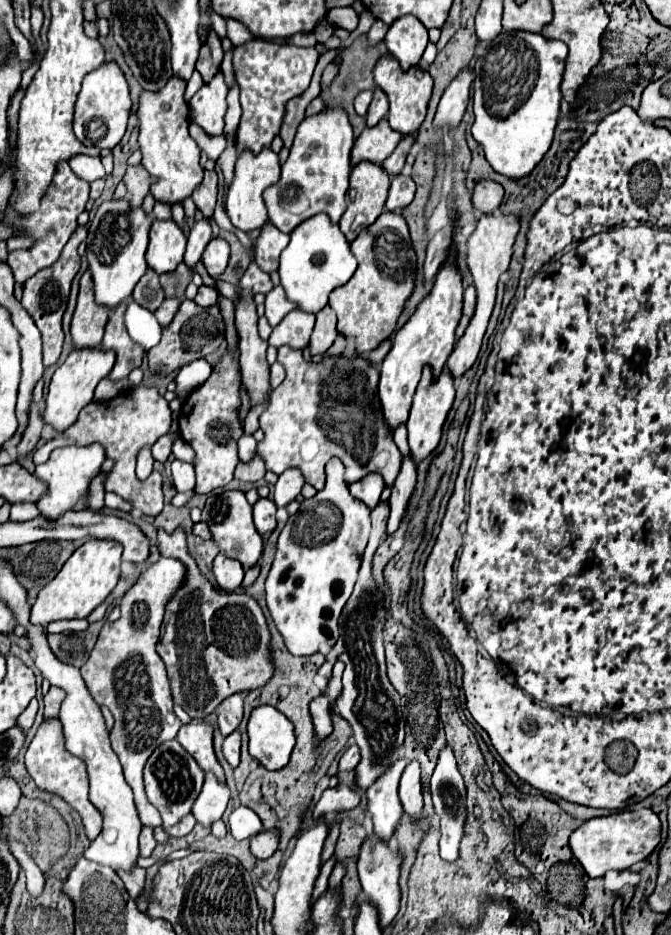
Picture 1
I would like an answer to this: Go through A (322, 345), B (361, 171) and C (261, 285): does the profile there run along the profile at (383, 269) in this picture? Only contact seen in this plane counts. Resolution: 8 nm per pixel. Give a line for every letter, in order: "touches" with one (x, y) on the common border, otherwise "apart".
A: touches (336, 317)
B: touches (375, 221)
C: apart

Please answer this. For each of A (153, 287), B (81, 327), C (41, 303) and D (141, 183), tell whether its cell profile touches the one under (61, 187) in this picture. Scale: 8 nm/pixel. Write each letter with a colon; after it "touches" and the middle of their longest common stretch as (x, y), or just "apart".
A: apart
B: apart
C: touches (55, 261)
D: apart

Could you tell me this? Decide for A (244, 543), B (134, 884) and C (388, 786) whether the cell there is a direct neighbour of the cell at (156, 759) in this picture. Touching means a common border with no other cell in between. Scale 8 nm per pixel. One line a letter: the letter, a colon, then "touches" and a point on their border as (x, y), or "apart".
A: apart
B: apart
C: apart

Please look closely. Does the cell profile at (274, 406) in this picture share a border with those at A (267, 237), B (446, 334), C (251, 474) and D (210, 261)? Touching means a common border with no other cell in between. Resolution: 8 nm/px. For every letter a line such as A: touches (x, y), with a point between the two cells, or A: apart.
A: apart
B: touches (380, 404)
C: touches (262, 461)
D: apart

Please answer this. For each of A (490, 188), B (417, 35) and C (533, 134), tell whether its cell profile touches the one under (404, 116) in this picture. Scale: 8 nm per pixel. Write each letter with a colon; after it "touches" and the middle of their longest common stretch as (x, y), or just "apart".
A: apart
B: touches (399, 65)
C: apart

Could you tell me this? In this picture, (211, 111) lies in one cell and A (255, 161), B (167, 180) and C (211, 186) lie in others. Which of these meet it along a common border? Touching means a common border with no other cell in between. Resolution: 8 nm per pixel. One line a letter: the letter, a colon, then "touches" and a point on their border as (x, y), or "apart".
A: apart
B: touches (189, 113)
C: apart

